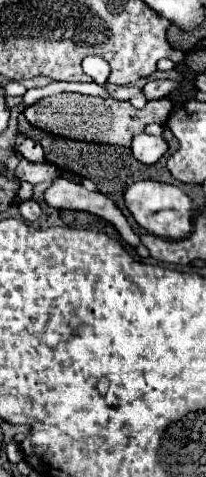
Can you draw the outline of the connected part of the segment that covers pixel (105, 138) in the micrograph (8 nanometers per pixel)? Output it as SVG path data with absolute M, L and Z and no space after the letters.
M61 92L57 96L43 98L35 102L33 106L25 108L25 118L55 136L71 138L71 140L83 140L83 142L99 142L99 144L117 144L117 146L131 146L131 138L141 134L143 128L151 122L163 124L171 112L173 104L167 98L151 100L143 110L133 108L129 102L119 102L111 98L97 98L77 92Z

